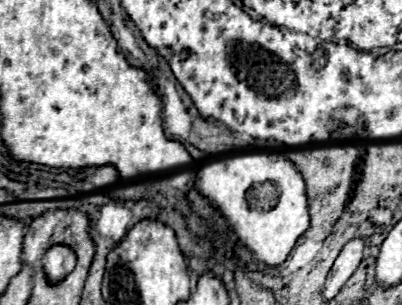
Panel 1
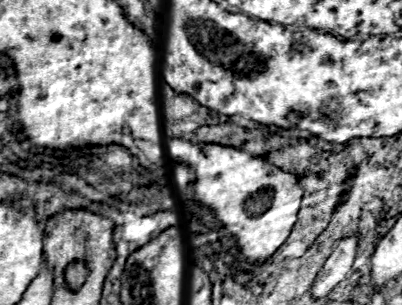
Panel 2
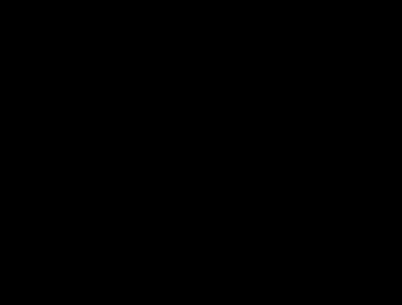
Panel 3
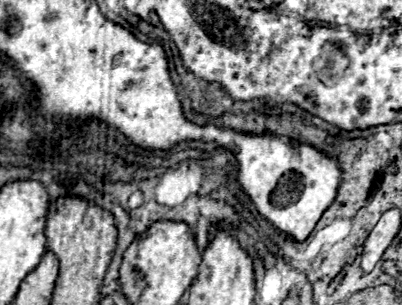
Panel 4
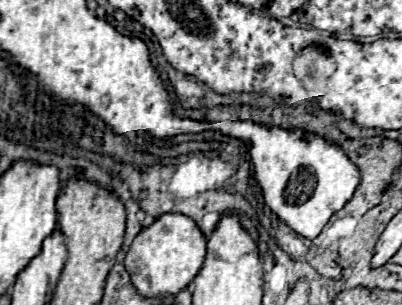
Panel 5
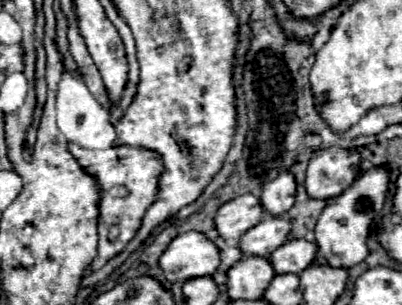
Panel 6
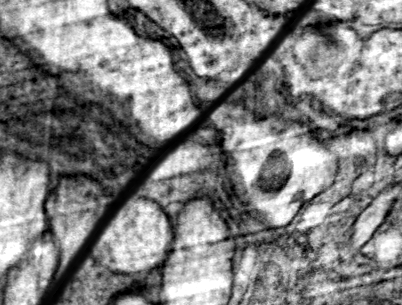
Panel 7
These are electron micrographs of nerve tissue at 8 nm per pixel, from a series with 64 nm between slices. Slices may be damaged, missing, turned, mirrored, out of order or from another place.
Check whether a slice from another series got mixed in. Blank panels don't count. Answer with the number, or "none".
6

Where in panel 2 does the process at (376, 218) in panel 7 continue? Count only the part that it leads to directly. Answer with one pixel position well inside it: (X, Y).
(338, 266)

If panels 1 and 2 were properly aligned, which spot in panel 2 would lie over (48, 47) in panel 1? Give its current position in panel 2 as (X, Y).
(62, 36)

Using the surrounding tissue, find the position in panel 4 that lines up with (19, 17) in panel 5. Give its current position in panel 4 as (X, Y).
(36, 24)

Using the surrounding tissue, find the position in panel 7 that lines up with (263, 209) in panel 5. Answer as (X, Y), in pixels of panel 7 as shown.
(232, 200)

